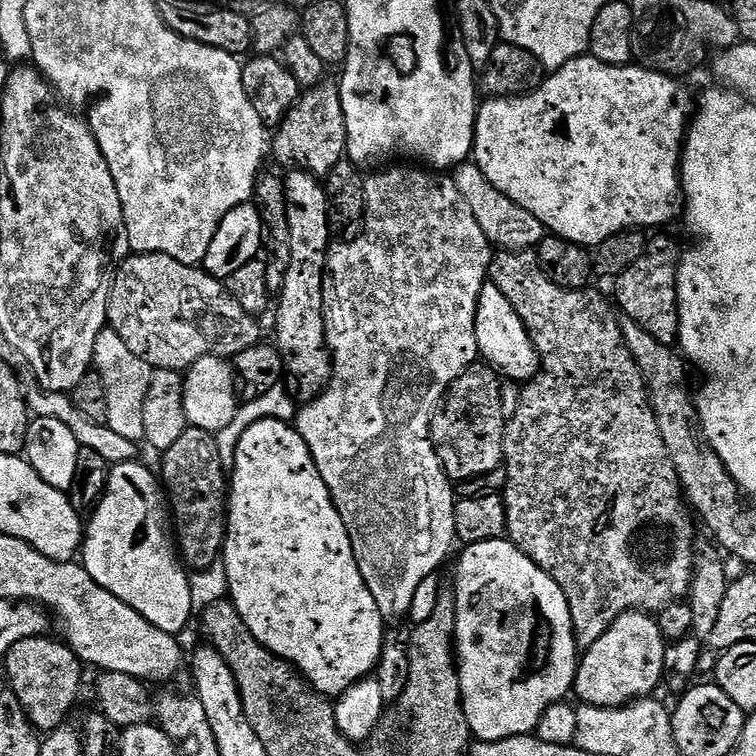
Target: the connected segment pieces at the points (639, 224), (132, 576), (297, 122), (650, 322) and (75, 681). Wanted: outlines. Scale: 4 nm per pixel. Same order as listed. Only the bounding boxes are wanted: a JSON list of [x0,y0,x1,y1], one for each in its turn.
[[472,54,694,246],[82,460,194,637],[270,82,347,178],[615,236,680,345],[8,635,82,734]]

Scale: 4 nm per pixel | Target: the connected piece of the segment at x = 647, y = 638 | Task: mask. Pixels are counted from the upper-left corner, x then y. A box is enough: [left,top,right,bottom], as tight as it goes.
[574,612,666,708]

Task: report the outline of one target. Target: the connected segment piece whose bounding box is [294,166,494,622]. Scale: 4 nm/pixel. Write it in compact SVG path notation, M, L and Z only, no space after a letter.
M396 166L385 167L383 170L380 170L385 170L385 172L377 171L375 174L372 174L377 174L377 176L369 175L364 181L365 212L362 227L359 229L359 231L361 230L360 236L354 237L349 244L340 244L337 248L335 245L328 253L328 263L324 269L324 321L326 322L328 352L332 355L332 371L326 383L323 385L322 391L319 394L313 395L312 399L303 405L304 408L301 407L299 411L297 411L294 419L296 431L302 434L306 446L314 458L314 466L318 466L318 474L322 474L322 482L326 482L326 490L330 490L330 498L334 502L334 506L342 518L342 526L346 526L346 534L350 534L350 546L354 546L354 558L358 562L358 570L362 570L362 578L366 582L370 594L374 594L374 602L378 602L378 610L383 614L385 621L388 622L398 619L399 616L406 615L407 612L411 610L412 603L416 600L416 591L421 591L421 589L424 588L424 579L437 571L435 568L447 558L448 551L451 550L452 544L455 545L457 543L456 531L454 530L454 506L456 505L458 496L457 493L452 493L452 488L454 488L453 481L448 479L448 476L444 472L444 468L440 464L436 448L432 445L432 418L436 414L436 409L440 407L440 402L444 399L444 393L448 391L448 387L452 385L467 368L473 367L480 356L480 347L478 346L478 338L476 337L476 307L478 306L478 298L482 294L482 286L488 280L488 268L492 264L494 255L493 245L488 243L486 234L482 234L482 226L478 226L478 218L474 218L474 210L470 210L470 206L466 206L466 198L462 198L462 194L458 194L458 186L456 185L455 179L448 177L447 180L447 178L444 177L447 175L436 175L420 166L412 166L416 168L392 167Z

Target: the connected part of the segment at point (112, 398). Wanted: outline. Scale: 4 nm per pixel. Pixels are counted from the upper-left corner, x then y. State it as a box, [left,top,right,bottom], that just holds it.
[94,326,154,441]

